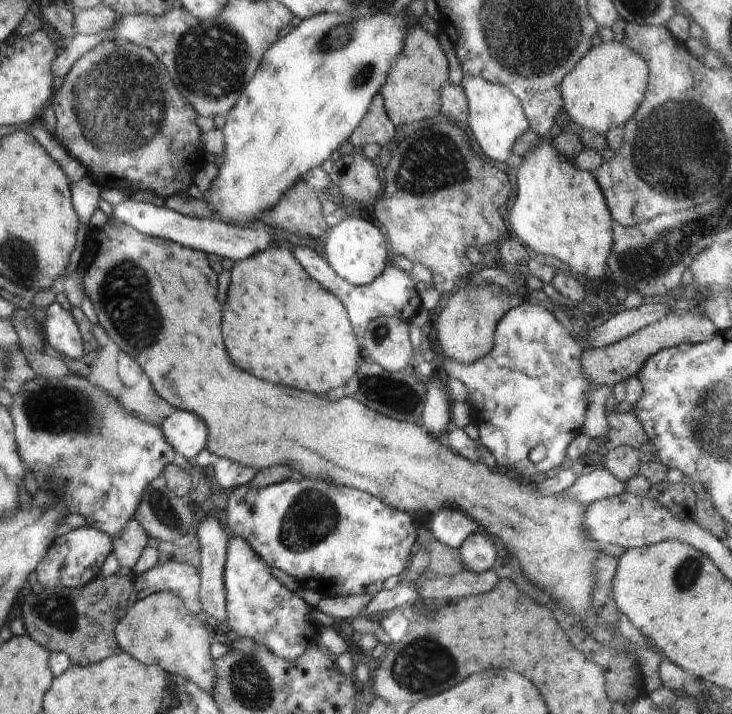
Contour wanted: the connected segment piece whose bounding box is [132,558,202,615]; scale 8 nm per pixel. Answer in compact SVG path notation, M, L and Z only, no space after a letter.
M173 558L166 564L156 564L140 577L133 578L133 600L140 600L158 591L172 591L180 597L190 612L201 615L197 599L201 574L195 566L179 563Z

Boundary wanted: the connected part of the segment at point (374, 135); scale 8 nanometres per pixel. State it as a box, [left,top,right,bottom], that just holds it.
[349,93,396,150]

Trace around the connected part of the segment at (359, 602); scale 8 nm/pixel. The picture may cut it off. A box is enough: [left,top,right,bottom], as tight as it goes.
[317,595,372,621]

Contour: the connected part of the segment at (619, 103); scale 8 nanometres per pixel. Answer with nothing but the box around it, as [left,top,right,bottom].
[561,39,649,136]

